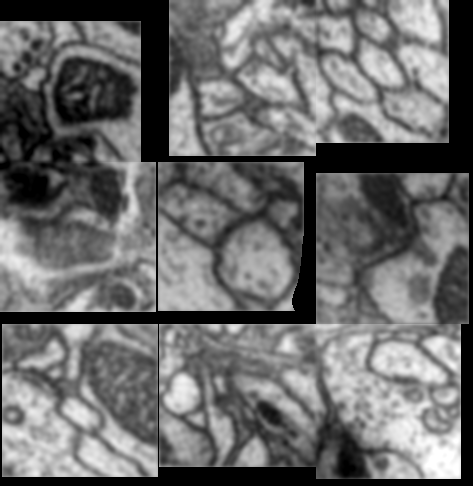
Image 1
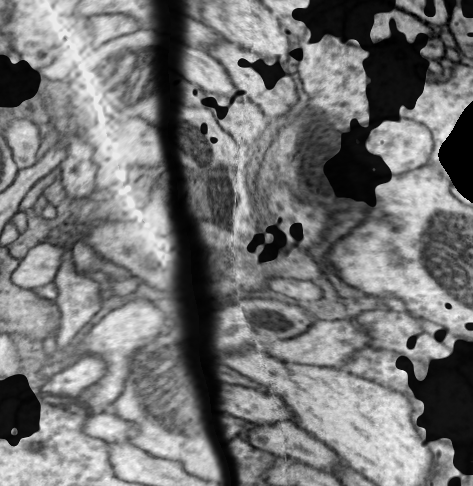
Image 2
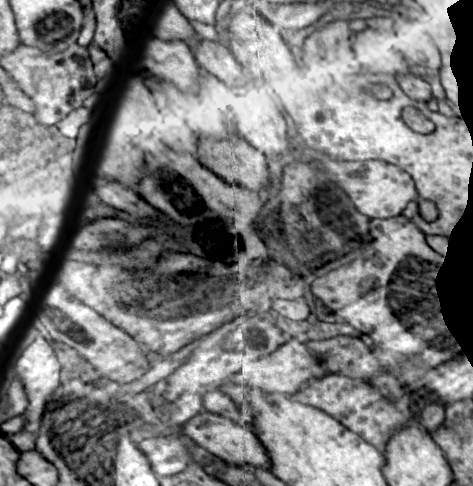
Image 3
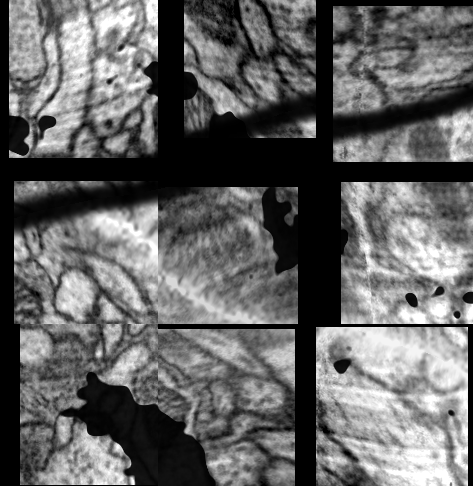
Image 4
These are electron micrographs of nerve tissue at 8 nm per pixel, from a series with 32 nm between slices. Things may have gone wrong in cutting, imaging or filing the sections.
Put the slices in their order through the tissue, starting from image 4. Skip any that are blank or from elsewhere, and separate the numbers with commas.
4, 2, 1, 3

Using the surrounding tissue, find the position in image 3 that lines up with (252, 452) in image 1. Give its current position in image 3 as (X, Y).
(35, 358)

